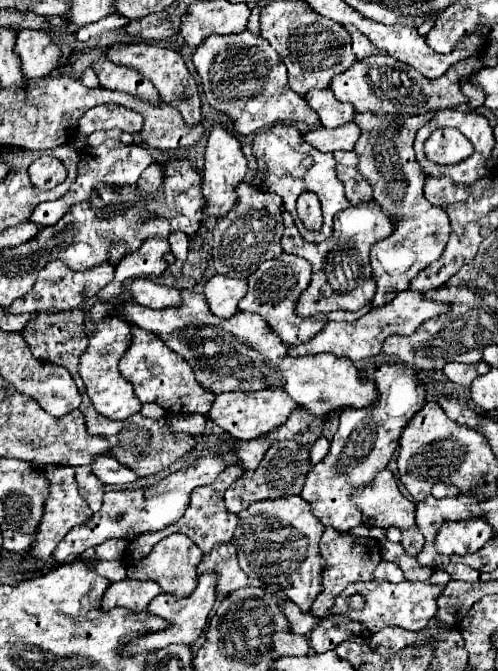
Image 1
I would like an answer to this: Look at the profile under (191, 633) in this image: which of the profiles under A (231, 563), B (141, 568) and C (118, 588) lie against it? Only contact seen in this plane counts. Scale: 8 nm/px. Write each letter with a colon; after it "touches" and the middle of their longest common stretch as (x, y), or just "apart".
A: touches (216, 579)
B: touches (186, 595)
C: touches (152, 599)

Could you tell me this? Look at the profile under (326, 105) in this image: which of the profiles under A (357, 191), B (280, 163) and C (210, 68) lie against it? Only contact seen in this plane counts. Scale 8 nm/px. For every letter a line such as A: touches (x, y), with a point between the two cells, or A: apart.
A: apart
B: apart
C: touches (312, 109)

